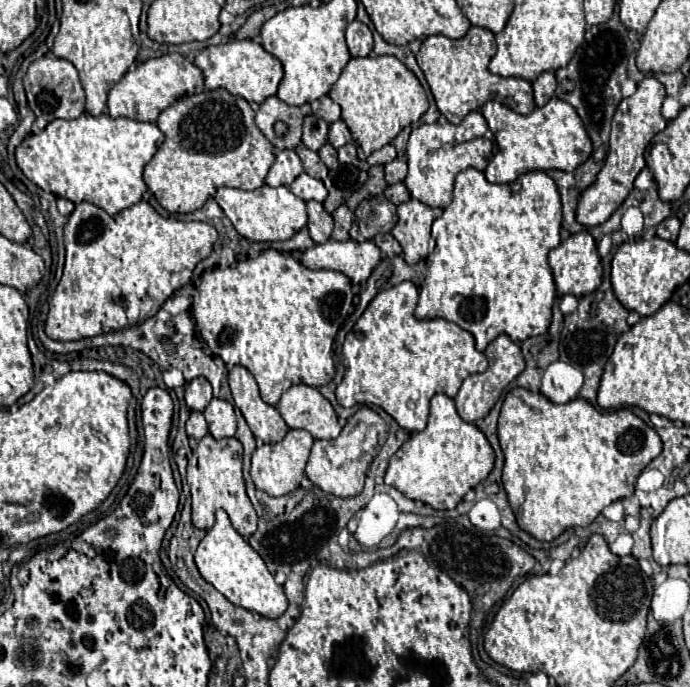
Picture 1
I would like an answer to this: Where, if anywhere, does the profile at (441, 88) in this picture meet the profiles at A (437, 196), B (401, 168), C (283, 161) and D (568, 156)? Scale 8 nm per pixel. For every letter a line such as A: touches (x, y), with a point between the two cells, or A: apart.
A: touches (462, 118)
B: apart
C: apart
D: touches (508, 107)

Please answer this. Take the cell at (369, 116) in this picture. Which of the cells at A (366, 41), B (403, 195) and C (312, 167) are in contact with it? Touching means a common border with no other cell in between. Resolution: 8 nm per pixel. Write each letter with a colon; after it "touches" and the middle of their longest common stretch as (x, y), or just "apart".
A: touches (362, 56)
B: apart
C: apart

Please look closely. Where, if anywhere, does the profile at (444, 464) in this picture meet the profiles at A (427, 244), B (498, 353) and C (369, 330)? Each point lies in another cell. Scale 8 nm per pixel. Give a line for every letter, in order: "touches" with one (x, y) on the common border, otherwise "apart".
A: apart
B: touches (458, 413)
C: touches (429, 410)

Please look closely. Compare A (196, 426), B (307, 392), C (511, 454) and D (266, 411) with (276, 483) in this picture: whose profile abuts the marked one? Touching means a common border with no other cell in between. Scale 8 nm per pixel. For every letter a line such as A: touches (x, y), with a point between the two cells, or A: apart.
A: apart
B: touches (304, 429)
C: apart
D: touches (277, 441)

